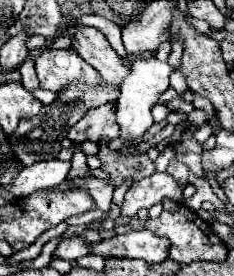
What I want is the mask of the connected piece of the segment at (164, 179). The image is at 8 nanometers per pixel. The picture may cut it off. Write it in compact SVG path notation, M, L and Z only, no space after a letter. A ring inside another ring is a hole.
M155 172L135 184L125 194L125 200L121 204L121 216L135 216L141 208L151 208L153 204L161 202L163 198L173 198L181 202L183 186L177 184L167 172Z

